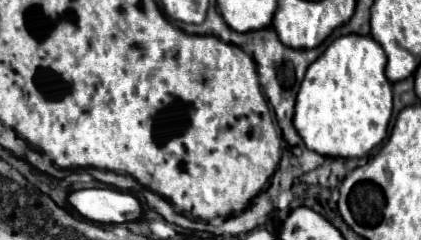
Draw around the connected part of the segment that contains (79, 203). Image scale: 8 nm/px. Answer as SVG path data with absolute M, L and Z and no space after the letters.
M109 187L73 191L67 201L79 215L97 223L127 223L141 219L139 201L131 193Z

